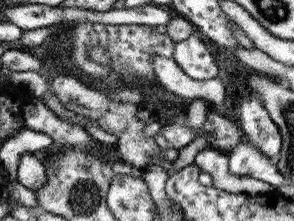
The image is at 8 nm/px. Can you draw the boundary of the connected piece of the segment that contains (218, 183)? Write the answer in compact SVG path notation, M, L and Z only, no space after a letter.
M206 148L195 156L193 164L201 173L211 176L211 187L227 193L247 193L248 195L263 195L264 192L275 188L265 182L246 178L246 176L233 176L228 174L228 156L220 154L214 148Z

